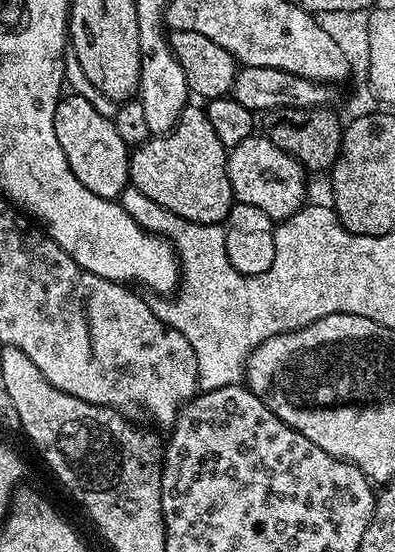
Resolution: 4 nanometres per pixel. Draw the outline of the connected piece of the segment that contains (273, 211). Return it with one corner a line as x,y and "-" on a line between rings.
253,133
242,145
228,152
228,176
232,186
232,198
237,203
257,206
275,221
289,219
305,206
304,178
306,172
297,159
290,157
278,145
274,145
263,134

